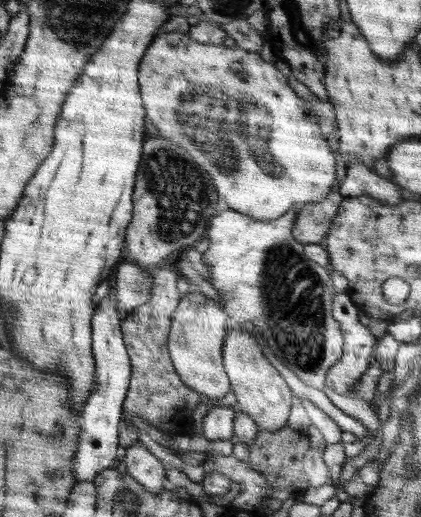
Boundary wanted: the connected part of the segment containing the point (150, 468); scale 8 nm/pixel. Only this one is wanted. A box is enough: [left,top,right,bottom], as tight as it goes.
[123,443,168,494]

